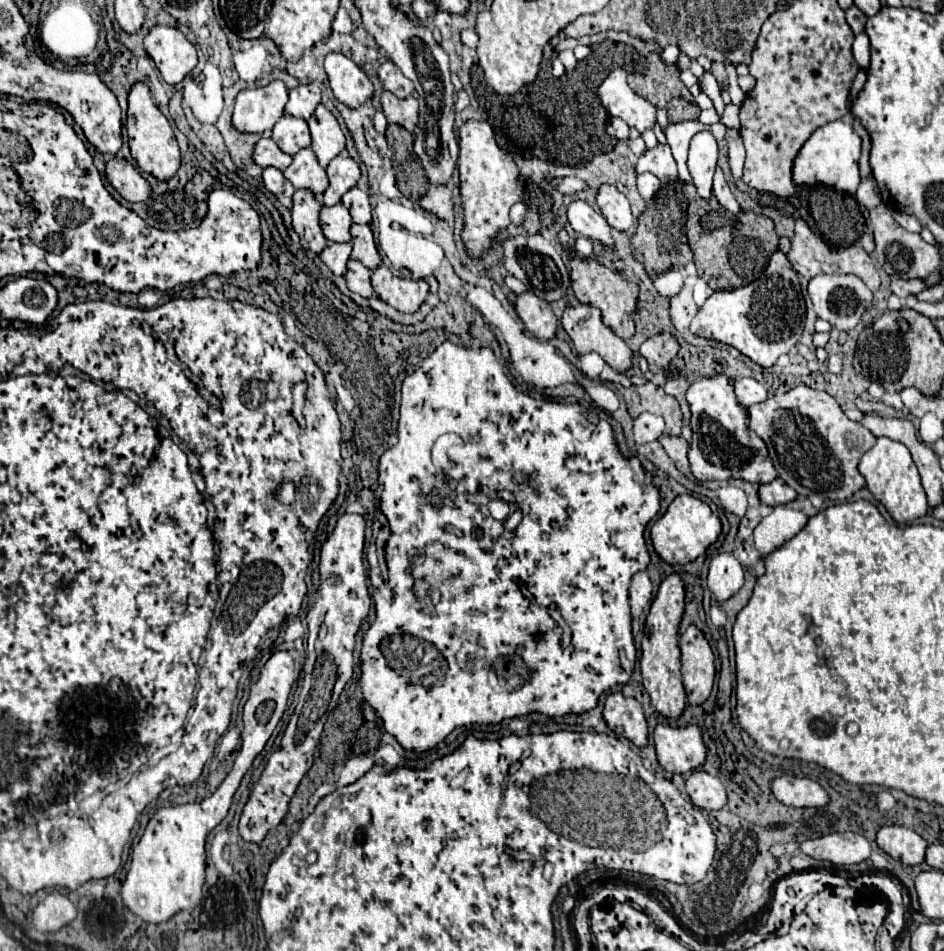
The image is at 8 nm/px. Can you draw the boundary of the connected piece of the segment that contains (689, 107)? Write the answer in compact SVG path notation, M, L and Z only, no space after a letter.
M674 97L666 107L668 107L668 121L670 123L700 117L700 107L696 103L690 103L690 101L682 99L682 97Z

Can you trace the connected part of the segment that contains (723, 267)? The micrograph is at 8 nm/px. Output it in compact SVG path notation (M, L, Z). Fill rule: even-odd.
M692 183L684 185L684 193L690 199L686 235L694 253L698 275L702 275L712 289L734 289L754 281L768 265L770 255L778 249L774 221L766 215L756 215L744 209L736 217L732 217L720 207L714 197L708 201L702 199ZM736 223L740 223L742 227L736 227Z

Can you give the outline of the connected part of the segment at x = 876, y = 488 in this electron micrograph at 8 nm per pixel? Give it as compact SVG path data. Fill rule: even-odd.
M878 437L874 447L862 455L858 469L866 479L868 491L874 495L878 503L882 503L888 509L896 523L908 523L928 513L928 501L920 483L918 469L910 457L910 451L900 441Z

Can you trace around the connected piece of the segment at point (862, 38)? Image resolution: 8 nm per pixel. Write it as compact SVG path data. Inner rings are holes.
M860 33L856 39L854 39L854 59L858 63L860 69L868 69L870 65L870 41L868 41L868 35L866 33Z

